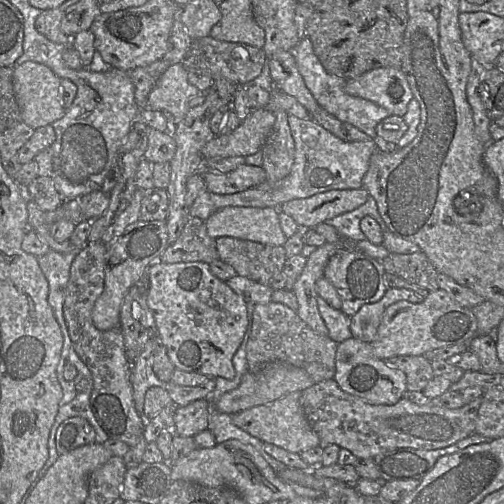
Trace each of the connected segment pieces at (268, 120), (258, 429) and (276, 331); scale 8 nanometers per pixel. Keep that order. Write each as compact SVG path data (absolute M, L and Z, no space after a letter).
M266 109L253 110L249 118L240 123L240 126L232 134L216 135L212 141L208 142L201 150L203 160L215 157L247 157L256 154L264 146L275 122L275 113Z
M301 392L290 393L272 403L255 406L232 415L233 423L264 443L298 453L319 446L319 437L312 430L301 406Z
M256 304L252 330L246 345L248 370L258 370L271 362L281 362L304 369L315 383L319 383L334 377L338 344L328 335L313 331L295 311L284 304Z

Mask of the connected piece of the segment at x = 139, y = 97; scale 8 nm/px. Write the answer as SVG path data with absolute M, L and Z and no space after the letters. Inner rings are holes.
M160 59L147 66L137 67L129 71L135 87L135 102L140 110L148 109L148 97L158 79L169 67L170 64L167 61Z

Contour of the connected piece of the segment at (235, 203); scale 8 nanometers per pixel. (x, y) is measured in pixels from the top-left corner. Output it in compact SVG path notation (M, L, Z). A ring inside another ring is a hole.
M287 116L295 144L295 158L290 173L275 185L266 181L253 188L231 195L220 195L205 191L189 208L190 218L206 221L216 211L225 207L278 208L285 202L309 198L331 190L362 188L362 179L369 168L369 160L378 149L374 141L347 142L318 125L311 118L300 119Z

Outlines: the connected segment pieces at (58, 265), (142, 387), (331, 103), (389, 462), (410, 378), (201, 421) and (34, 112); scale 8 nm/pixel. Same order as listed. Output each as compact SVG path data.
M74 248L69 253L49 250L43 256L37 257L39 266L49 284L48 302L53 309L62 335L68 335L63 314L63 304L66 288L70 278L70 268L78 253L83 248Z
M156 328L156 333L154 337L152 337L147 342L141 354L131 365L131 384L132 384L132 390L133 390L133 399L135 403L135 408L142 417L143 417L143 408L144 408L144 397L147 390L151 387L161 387L165 389L166 383L162 382L157 378L152 368L153 354L156 348L158 347L159 343L161 343L161 340L158 337L157 328Z
M309 38L300 39L294 51L296 64L304 83L313 97L317 98L317 103L329 114L338 120L351 124L367 134L372 139L377 139L376 126L382 120L390 116L385 108L360 97L354 97L346 93L346 80L325 70L318 57L314 53L312 42Z
M473 433L445 448L435 450L396 448L378 454L373 460L382 483L393 480L422 479L440 457L456 453L470 445L487 443L491 440Z
M424 355L396 356L386 362L406 374L409 391L423 391L434 378L432 363Z
M199 399L186 406L177 408L174 415L174 433L184 437L194 437L208 429L211 403L208 399Z
M32 61L14 65L13 86L22 119L34 130L51 125L64 116L66 109L62 98L61 79L46 65Z

